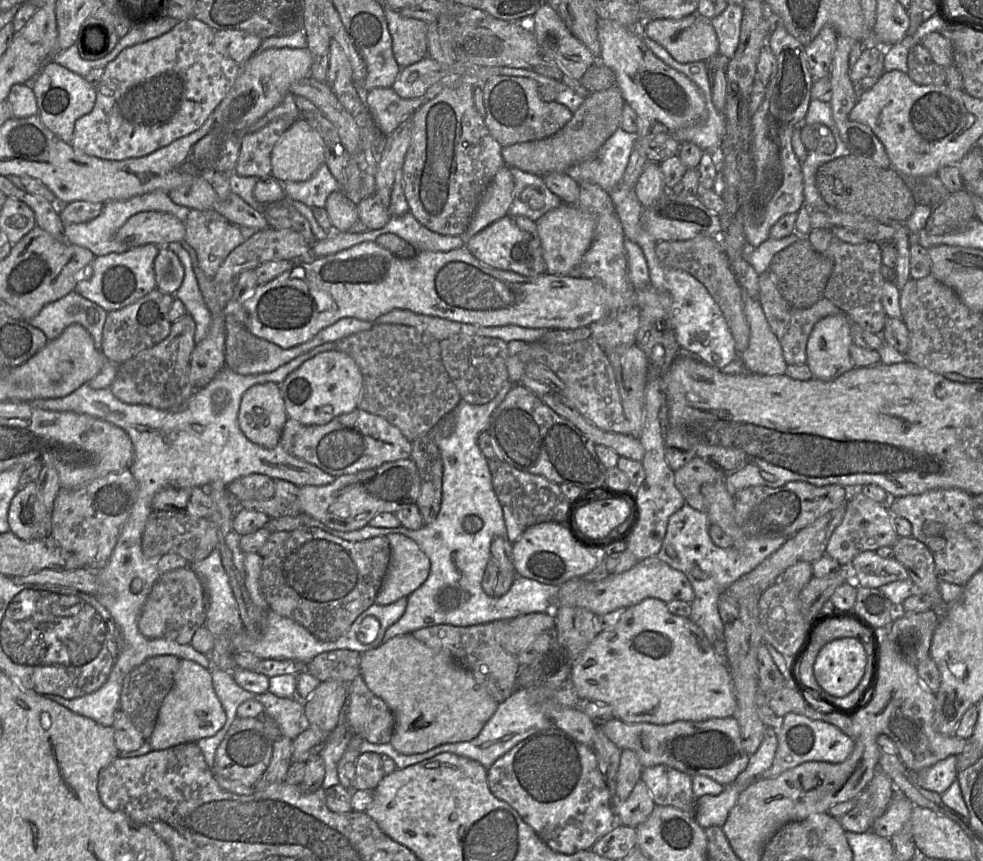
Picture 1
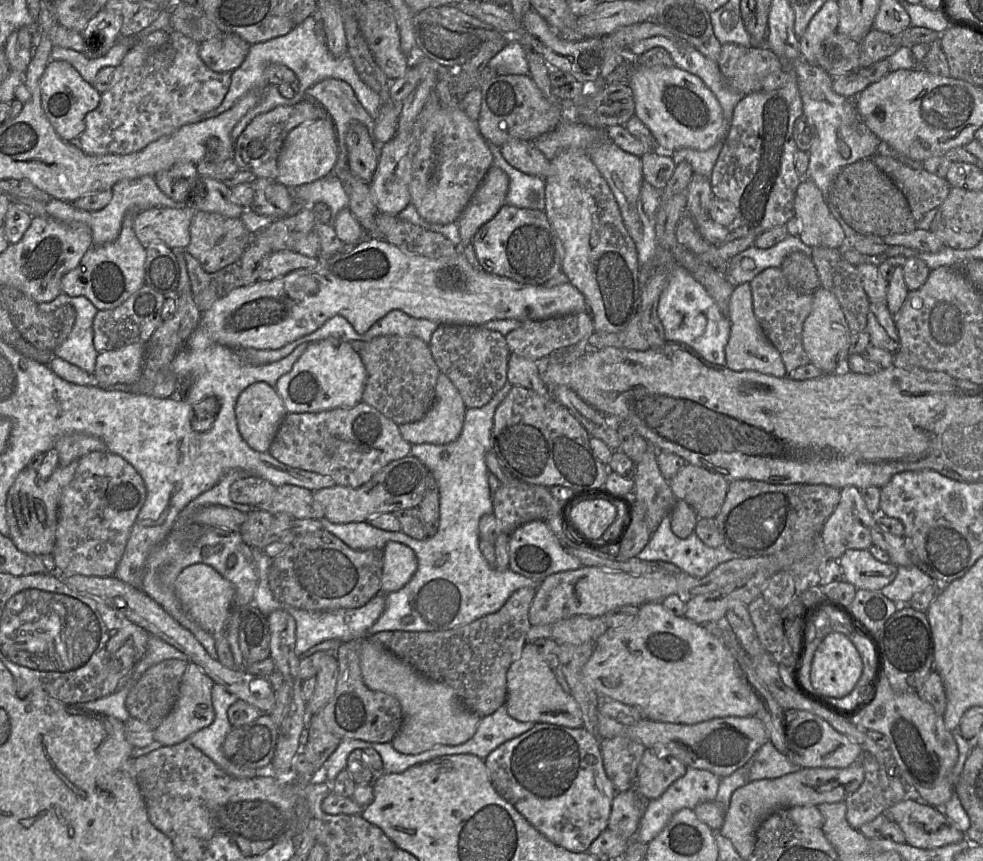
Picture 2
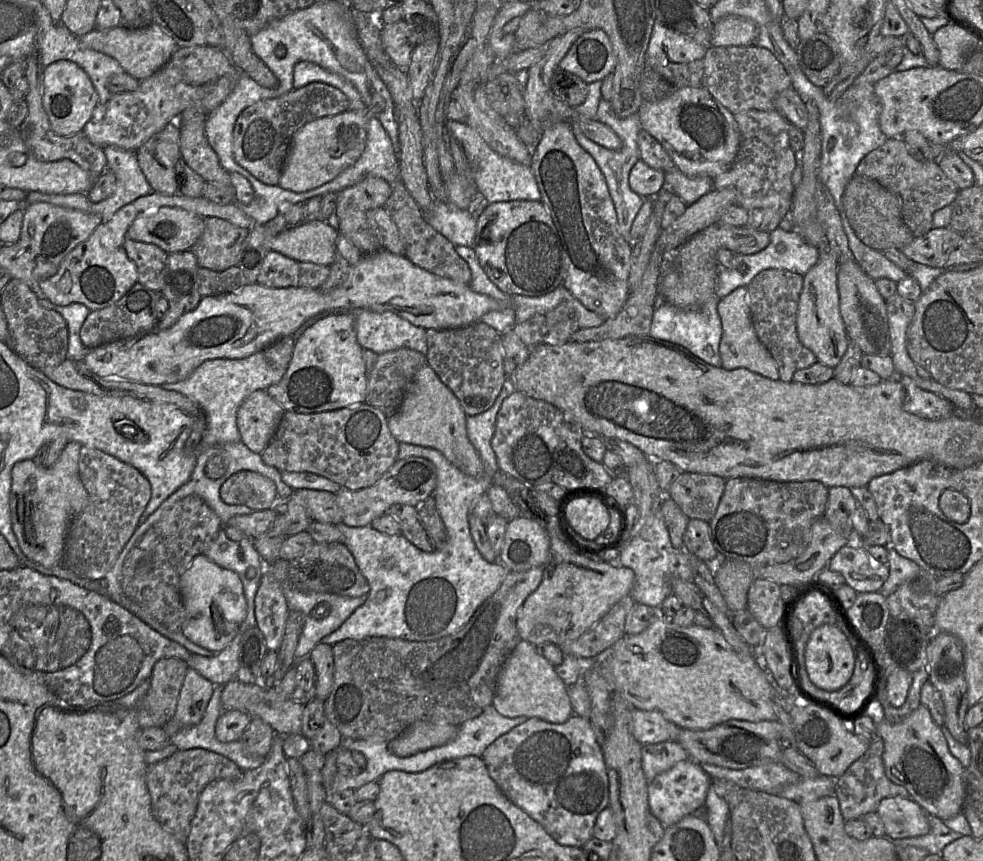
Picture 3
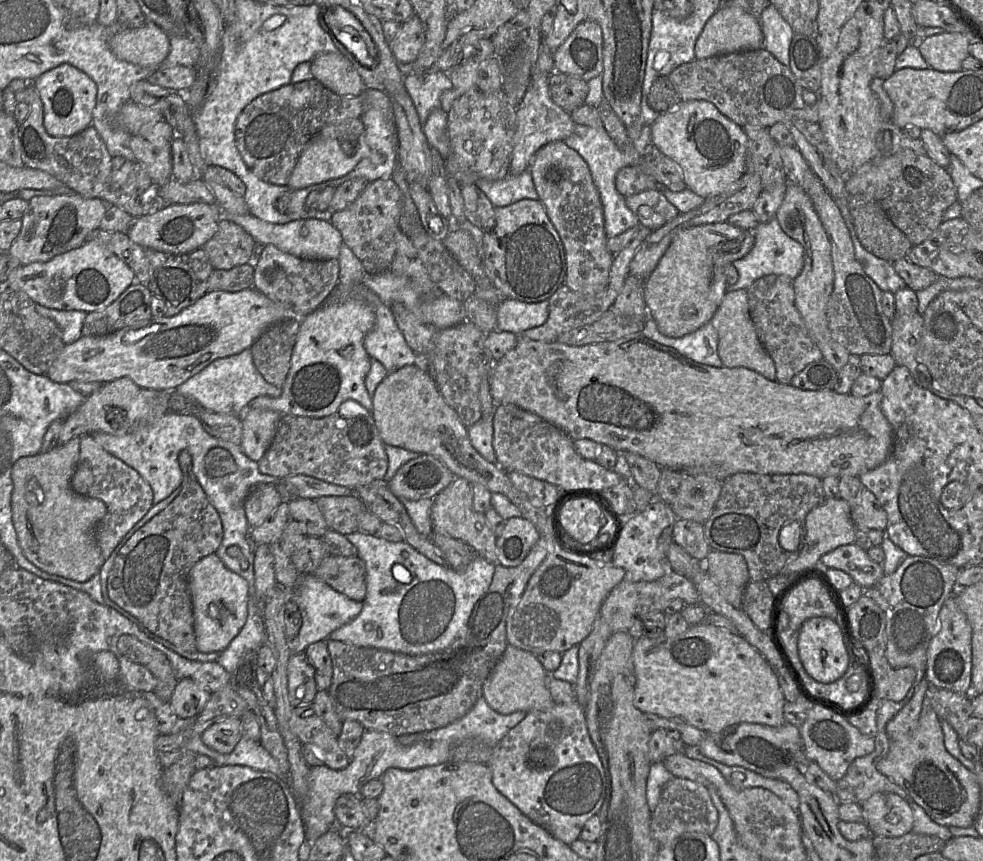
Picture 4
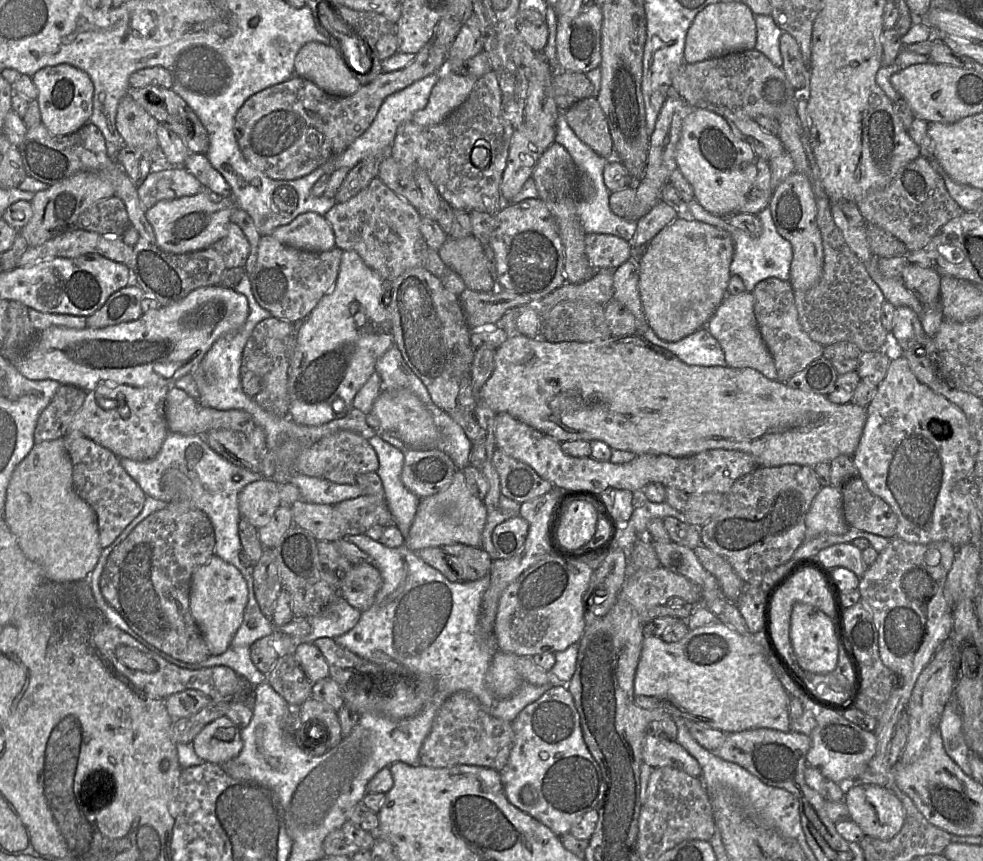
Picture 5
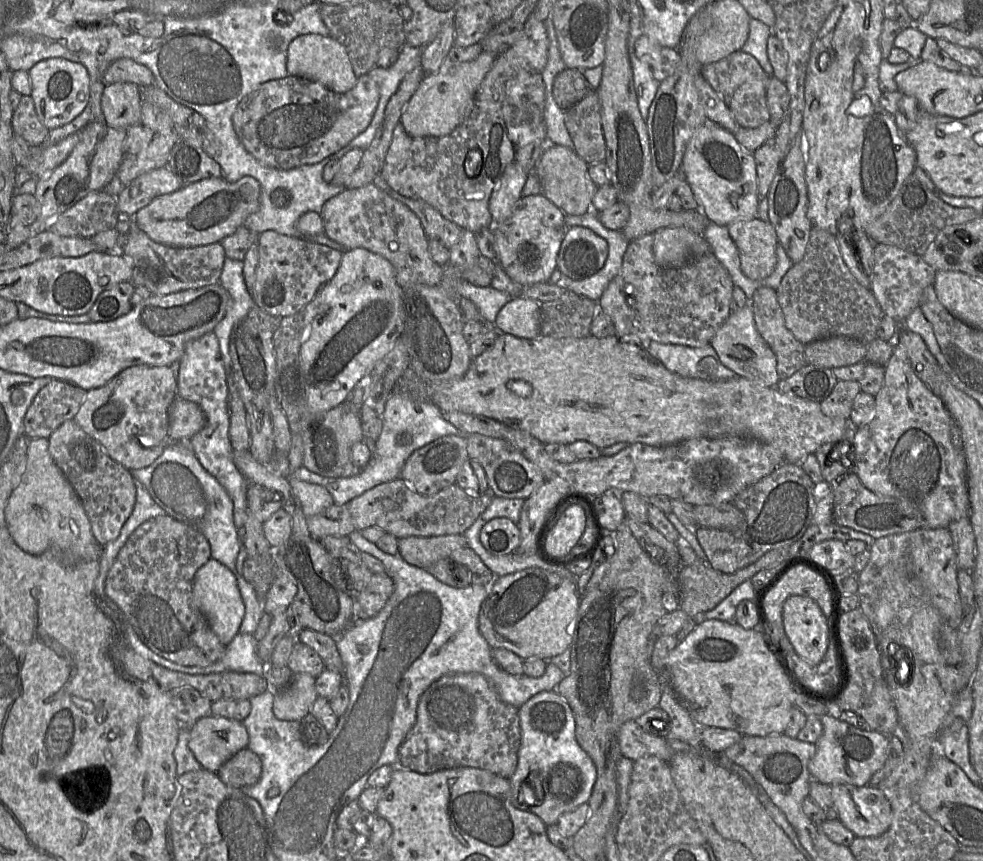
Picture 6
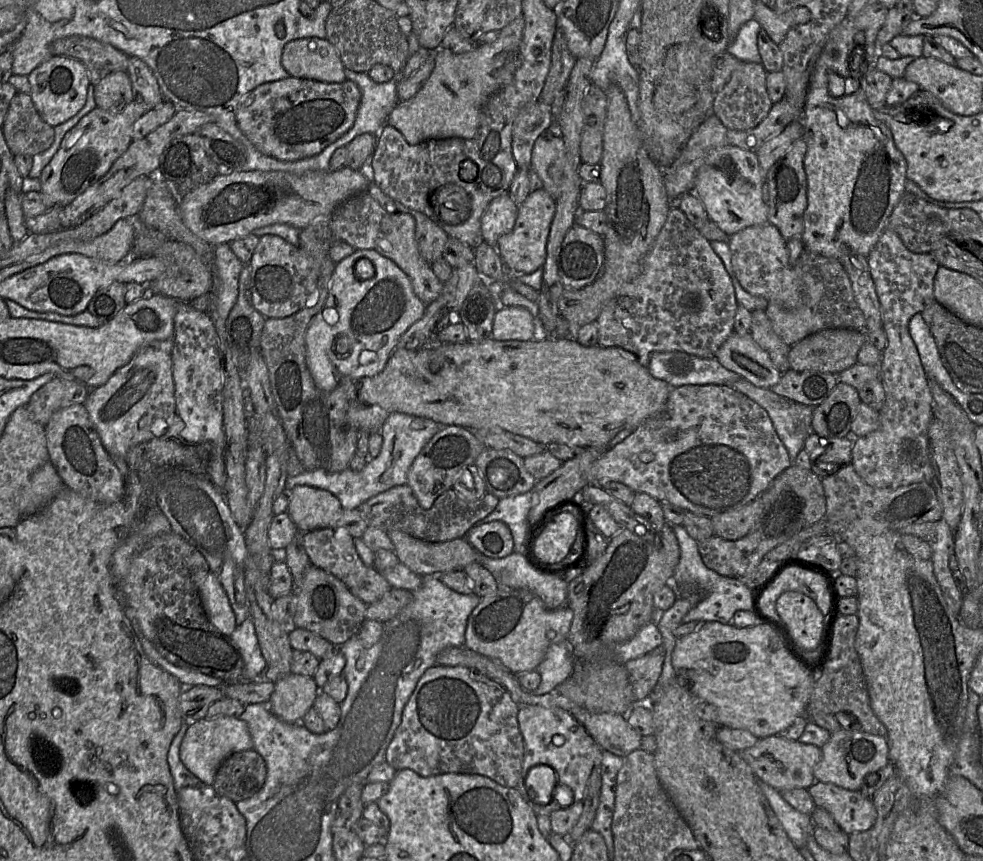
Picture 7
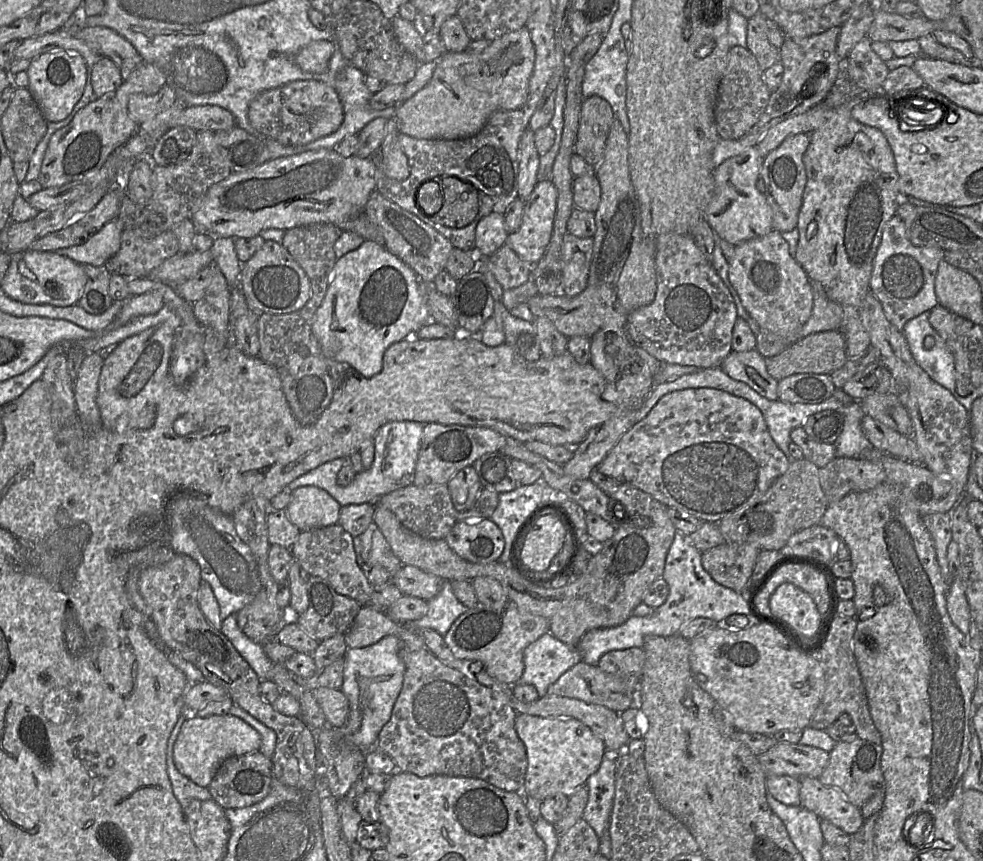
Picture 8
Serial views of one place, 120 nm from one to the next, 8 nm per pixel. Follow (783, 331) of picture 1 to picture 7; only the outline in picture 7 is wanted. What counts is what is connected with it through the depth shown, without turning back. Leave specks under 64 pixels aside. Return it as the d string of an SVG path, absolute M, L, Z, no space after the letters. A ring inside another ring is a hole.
M765 310L751 312L751 336L765 350L774 365L782 374L789 371L788 355L791 346L784 343L774 332Z

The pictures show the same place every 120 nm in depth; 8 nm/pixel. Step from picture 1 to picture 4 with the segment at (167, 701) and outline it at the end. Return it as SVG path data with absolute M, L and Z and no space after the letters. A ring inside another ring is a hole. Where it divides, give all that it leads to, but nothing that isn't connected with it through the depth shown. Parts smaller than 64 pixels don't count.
M191 678L179 680L169 704L178 718L196 717L210 700L212 693Z

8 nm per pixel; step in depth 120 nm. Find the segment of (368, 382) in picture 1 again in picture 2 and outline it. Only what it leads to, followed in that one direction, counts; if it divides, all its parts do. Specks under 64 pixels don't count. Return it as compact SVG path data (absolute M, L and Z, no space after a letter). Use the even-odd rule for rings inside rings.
M379 336L366 341L358 352L367 371L362 401L397 425L421 420L433 405L441 373L429 344L417 337Z

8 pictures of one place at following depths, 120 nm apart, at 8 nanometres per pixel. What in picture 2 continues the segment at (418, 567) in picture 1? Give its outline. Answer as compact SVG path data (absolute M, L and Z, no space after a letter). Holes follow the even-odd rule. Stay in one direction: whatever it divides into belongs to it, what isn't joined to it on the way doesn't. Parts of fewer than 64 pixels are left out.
M389 541L384 547L380 594L388 594L403 588L418 567L414 551L408 546Z

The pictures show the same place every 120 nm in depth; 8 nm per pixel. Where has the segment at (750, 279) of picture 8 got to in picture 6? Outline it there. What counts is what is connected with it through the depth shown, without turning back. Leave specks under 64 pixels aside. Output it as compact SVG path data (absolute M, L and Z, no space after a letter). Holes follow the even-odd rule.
M755 217L734 221L728 230L737 246L743 274L754 281L770 276L777 264L776 247L779 244L773 225Z

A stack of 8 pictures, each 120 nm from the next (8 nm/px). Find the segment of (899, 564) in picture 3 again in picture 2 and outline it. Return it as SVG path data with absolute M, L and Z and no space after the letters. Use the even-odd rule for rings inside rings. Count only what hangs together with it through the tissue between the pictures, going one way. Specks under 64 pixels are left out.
M915 564L898 566L896 578L881 592L898 606L907 605L916 593L925 590L934 583L935 581Z

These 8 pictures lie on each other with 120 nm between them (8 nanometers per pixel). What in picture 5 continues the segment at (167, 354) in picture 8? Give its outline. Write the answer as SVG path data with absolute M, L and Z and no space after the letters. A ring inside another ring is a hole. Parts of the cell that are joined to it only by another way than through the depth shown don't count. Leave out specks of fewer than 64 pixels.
M103 383L87 391L84 403L74 415L68 432L78 432L94 440L118 458L149 460L158 454L169 433L166 397L170 387Z

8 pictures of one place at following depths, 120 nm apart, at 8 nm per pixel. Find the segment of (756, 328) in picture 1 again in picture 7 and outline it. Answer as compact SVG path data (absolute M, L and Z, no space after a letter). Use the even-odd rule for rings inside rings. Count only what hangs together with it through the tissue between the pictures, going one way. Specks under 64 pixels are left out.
M733 332L720 346L715 357L724 368L739 374L758 388L770 389L782 376L769 354L753 340L751 334Z

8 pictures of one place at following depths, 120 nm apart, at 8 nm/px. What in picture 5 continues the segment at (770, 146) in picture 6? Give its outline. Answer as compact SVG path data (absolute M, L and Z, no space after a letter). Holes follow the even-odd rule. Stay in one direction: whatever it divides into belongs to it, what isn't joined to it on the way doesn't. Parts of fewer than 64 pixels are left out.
M758 158L756 179L737 213L758 215L764 208L769 206L773 192L770 161Z

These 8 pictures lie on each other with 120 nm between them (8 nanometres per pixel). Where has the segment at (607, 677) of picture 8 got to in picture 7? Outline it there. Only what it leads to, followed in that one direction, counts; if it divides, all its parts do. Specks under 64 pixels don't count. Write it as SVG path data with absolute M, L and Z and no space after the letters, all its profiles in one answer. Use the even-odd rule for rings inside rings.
M662 647L624 664L629 674L635 702L645 700L654 691L664 663Z

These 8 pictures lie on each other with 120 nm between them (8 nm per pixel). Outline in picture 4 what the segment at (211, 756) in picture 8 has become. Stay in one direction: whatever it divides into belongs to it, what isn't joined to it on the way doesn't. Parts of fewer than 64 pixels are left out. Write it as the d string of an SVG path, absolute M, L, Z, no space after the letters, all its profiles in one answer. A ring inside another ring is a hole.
M224 718L212 724L202 735L203 743L221 754L231 753L242 737L241 720Z

